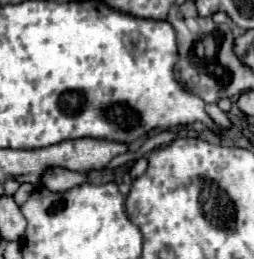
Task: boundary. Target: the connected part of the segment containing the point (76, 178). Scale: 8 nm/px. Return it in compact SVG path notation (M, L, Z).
M52 168L44 174L44 186L50 188L52 192L66 192L74 186L80 186L84 184L88 178L86 174L80 174L80 172L70 172L66 168Z

